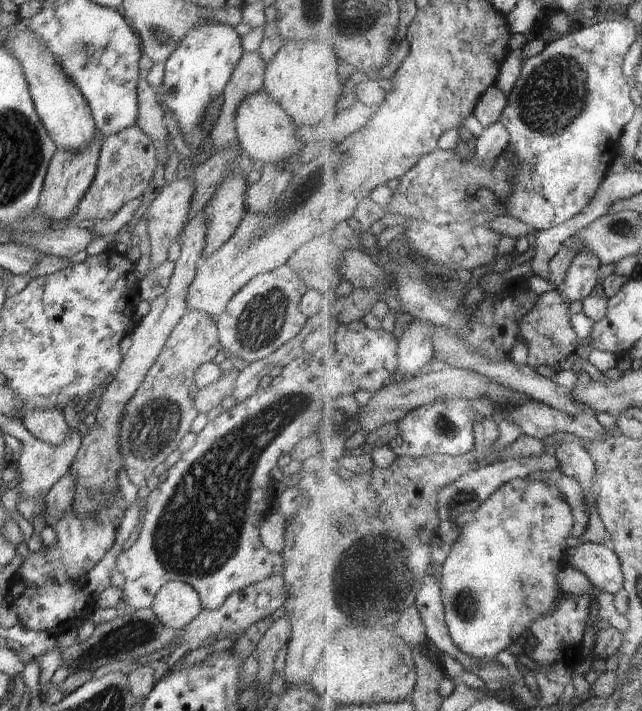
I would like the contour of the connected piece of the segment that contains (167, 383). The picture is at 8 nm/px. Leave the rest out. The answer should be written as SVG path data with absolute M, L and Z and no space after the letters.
M190 308L172 329L140 388L128 400L120 420L118 448L123 469L138 489L146 486L154 468L162 464L174 450L178 450L182 438L191 432L190 426L198 414L194 404L199 391L194 380L196 370L204 363L212 362L221 350L217 324L214 324L211 316Z

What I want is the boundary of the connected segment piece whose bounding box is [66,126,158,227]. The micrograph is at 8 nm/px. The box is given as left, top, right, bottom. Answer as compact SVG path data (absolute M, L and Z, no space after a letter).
M137 126L111 134L101 141L97 171L90 188L80 200L76 214L66 227L76 226L82 220L96 222L112 218L124 204L142 197L152 182L157 166L157 149L154 142Z

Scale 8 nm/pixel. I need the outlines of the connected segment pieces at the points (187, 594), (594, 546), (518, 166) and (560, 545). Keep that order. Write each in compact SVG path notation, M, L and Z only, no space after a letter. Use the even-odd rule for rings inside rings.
M174 581L160 588L151 609L165 626L179 630L190 624L203 606L192 586Z
M588 541L571 549L569 564L585 572L590 577L591 582L604 592L614 595L625 587L626 576L623 571L623 560L610 543L602 545Z
M462 128L459 144L468 144L474 148L472 158L460 156L460 146L455 149L438 149L431 155L423 156L420 162L406 176L394 191L390 203L385 206L387 212L402 214L406 218L424 219L435 225L449 225L470 222L476 213L470 208L472 198L480 189L488 189L498 196L498 202L507 205L515 195L516 182L520 180L520 172L524 172L524 160L509 149L496 160L496 170L486 168L484 160L478 156L480 137L474 136L467 128ZM470 184L472 188L468 188Z
M526 477L505 484L476 510L476 522L464 527L464 534L456 542L439 579L447 622L460 650L480 659L496 660L500 652L521 642L521 636L531 630L536 620L552 616L560 608L560 600L566 594L560 584L560 566L566 552L566 538L570 538L574 528L574 514L566 500L559 487Z

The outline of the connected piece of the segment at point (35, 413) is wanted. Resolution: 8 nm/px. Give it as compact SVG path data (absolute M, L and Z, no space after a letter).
M34 408L21 421L32 436L48 444L58 446L68 438L70 426L58 408Z

